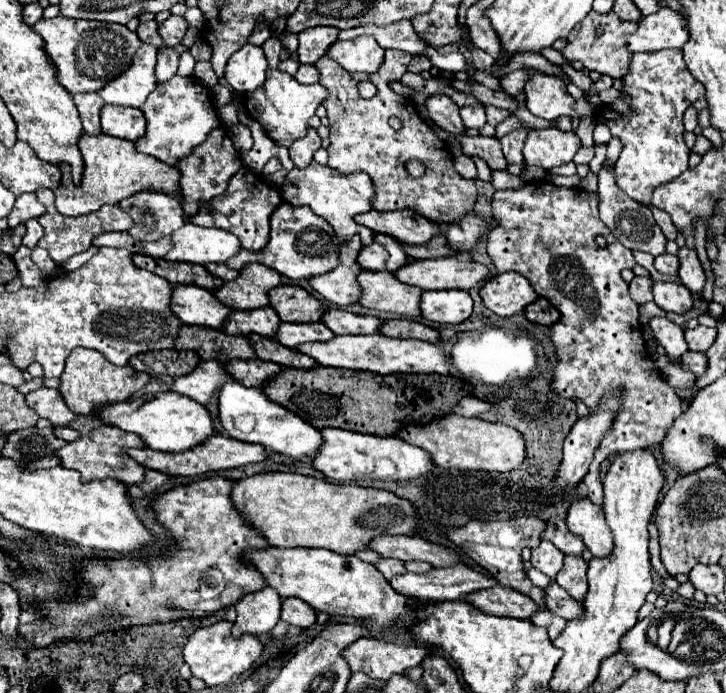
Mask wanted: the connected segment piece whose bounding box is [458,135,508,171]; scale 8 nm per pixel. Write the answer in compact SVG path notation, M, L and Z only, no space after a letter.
M464 135L464 137L458 137L458 141L462 143L462 151L466 157L482 157L492 171L496 171L496 169L506 171L508 163L504 161L498 139L484 137L484 135L478 135L478 137Z

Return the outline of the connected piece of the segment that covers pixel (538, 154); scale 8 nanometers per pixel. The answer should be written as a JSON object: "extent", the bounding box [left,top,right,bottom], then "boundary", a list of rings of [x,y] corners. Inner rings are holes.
{"extent":[522,127,580,171],"boundary":[[[548,127],[540,131],[530,131],[522,153],[526,165],[536,165],[548,171],[552,167],[560,167],[562,163],[572,161],[578,149],[580,139],[574,131],[562,133],[556,127]]]}

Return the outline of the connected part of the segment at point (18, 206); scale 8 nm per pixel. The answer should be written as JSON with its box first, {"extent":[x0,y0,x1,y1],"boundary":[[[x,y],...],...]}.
{"extent":[8,193,46,229],"boundary":[[[24,193],[24,195],[16,197],[14,209],[8,215],[8,225],[14,229],[16,225],[20,225],[20,223],[24,223],[24,221],[28,221],[32,217],[40,217],[44,213],[46,213],[46,209],[36,199],[36,193]]]}

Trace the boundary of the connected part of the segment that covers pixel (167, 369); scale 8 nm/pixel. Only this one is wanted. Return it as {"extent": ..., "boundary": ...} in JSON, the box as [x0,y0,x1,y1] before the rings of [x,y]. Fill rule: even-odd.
{"extent":[128,349,198,377],"boundary":[[[164,349],[164,351],[148,351],[132,357],[128,361],[130,367],[136,371],[144,371],[150,375],[170,375],[180,377],[188,375],[198,365],[196,353],[178,351],[178,349]]]}

